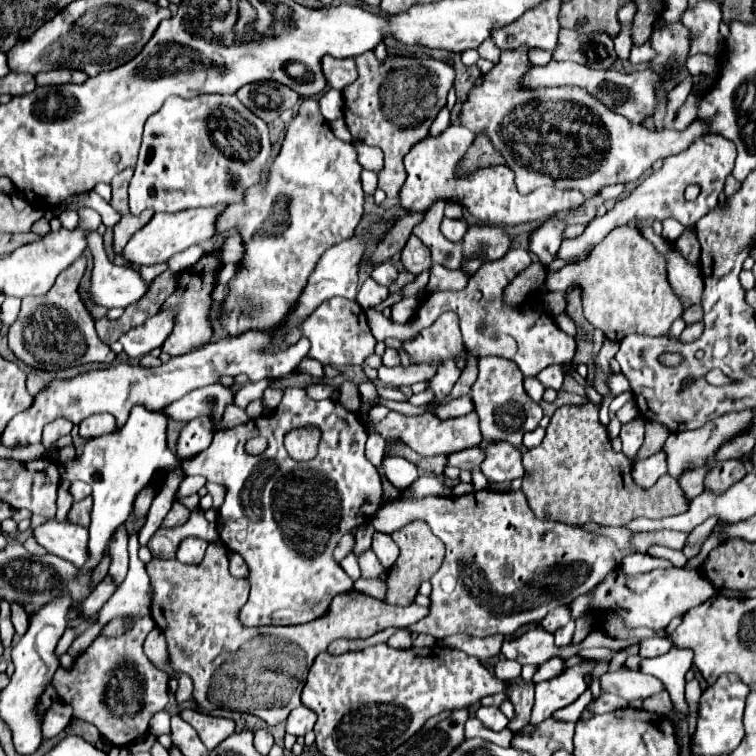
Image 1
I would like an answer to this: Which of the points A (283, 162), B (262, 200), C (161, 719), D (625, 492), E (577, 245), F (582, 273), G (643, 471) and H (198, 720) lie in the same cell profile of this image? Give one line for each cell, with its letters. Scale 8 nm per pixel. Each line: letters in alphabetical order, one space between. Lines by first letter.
A B
C
D
E
F
G
H

